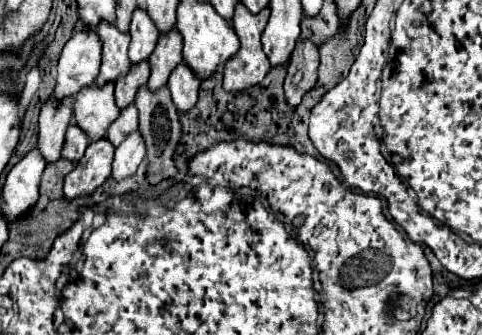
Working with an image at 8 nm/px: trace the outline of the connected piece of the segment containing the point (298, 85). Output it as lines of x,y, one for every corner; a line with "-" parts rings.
299,39
291,61
287,65
285,77
285,97
289,107
297,107
303,95
315,87
317,83
317,67
319,67
319,49
311,41

